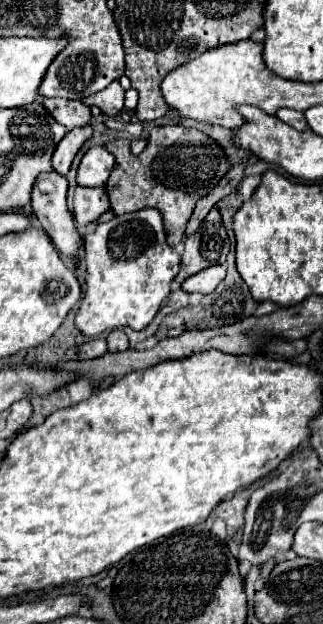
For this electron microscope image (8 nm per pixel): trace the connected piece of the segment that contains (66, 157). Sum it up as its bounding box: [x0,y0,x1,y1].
[53,125,93,175]

